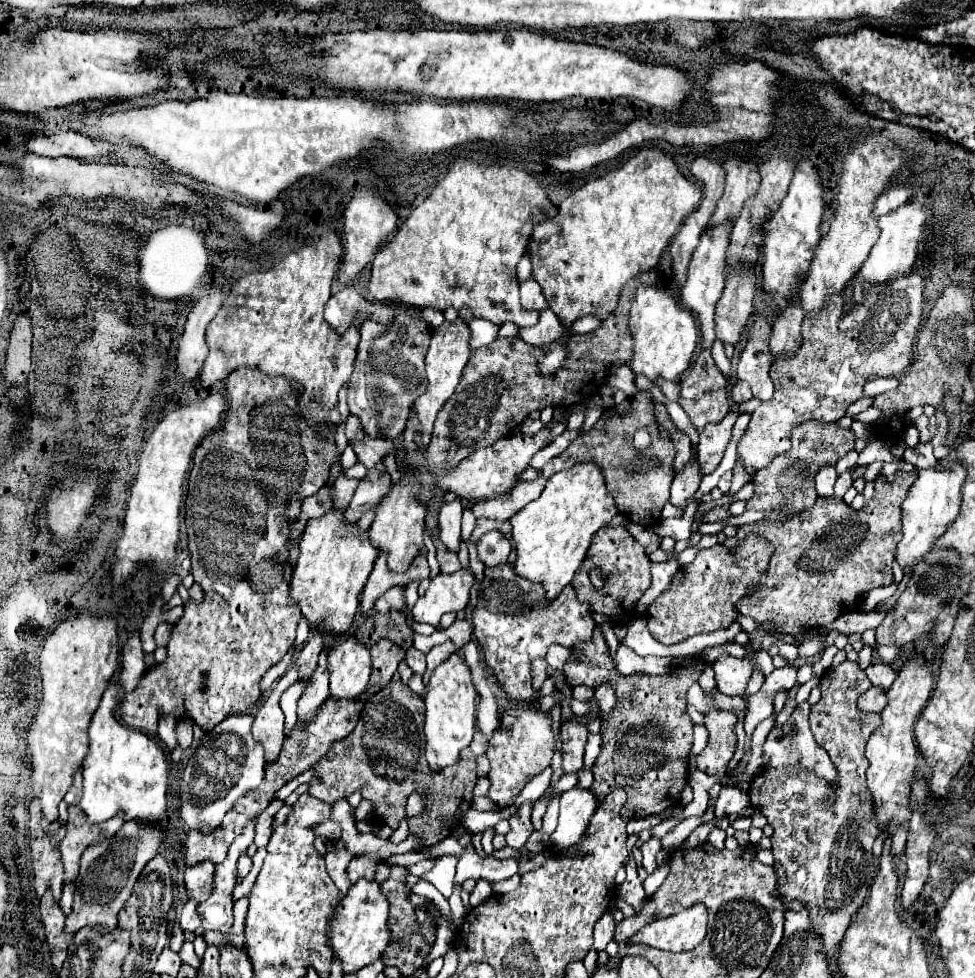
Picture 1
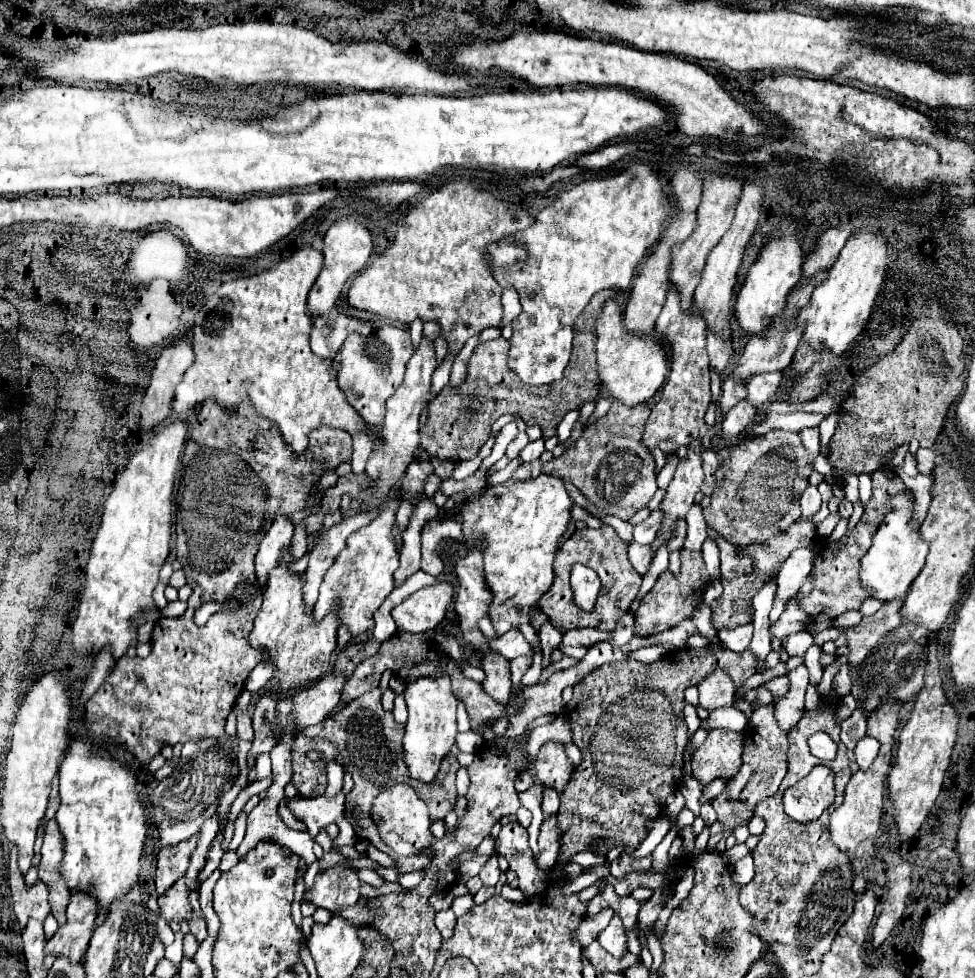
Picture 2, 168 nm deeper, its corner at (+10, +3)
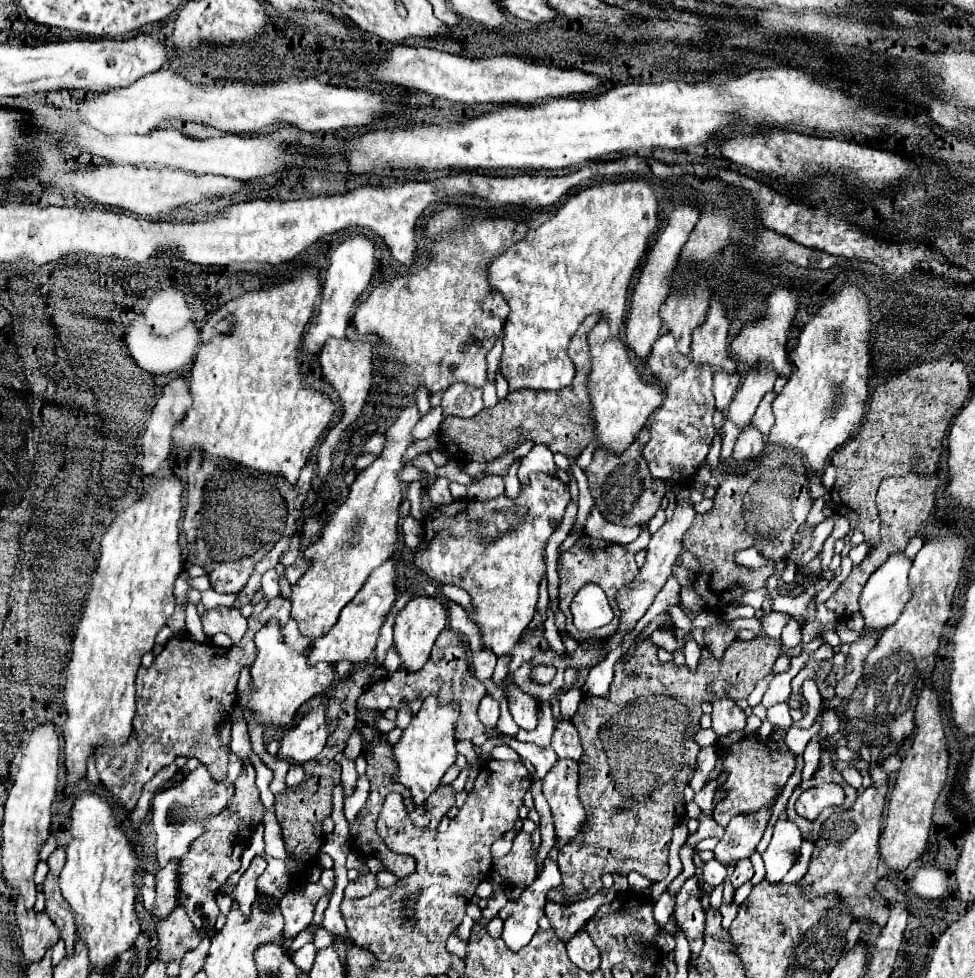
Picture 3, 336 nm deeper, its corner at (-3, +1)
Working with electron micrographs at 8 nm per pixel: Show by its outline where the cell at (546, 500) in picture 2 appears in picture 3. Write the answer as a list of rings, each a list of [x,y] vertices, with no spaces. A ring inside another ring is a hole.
[[[543,472],[529,476],[527,484],[521,484],[517,498],[499,496],[493,500],[455,500],[447,506],[439,506],[423,518],[425,536],[415,554],[415,566],[429,578],[441,584],[453,584],[467,590],[473,598],[475,614],[469,616],[483,634],[485,648],[503,656],[513,650],[521,632],[529,626],[535,614],[539,598],[539,584],[545,578],[545,548],[549,536],[557,530],[563,520],[565,508],[571,502],[569,486],[559,478],[551,478]]]

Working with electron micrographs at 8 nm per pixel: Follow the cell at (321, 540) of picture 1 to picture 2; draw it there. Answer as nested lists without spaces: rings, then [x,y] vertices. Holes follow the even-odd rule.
[[[284,548],[276,568],[268,576],[268,584],[262,592],[264,602],[250,632],[250,646],[262,650],[264,662],[274,664],[274,678],[270,686],[276,696],[282,696],[292,688],[308,686],[318,678],[326,676],[332,670],[330,660],[332,652],[336,650],[336,630],[338,630],[336,614],[330,612],[322,622],[312,624],[312,614],[304,614],[302,602],[304,582],[298,578],[300,574],[288,572],[288,564],[292,562],[294,560],[290,560],[290,548]]]

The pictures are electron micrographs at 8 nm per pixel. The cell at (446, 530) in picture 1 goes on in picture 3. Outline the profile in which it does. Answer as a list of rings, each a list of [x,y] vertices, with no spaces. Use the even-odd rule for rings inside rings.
[[[485,696],[479,706],[479,716],[481,716],[483,724],[495,726],[497,724],[495,720],[499,720],[499,702],[493,696]]]

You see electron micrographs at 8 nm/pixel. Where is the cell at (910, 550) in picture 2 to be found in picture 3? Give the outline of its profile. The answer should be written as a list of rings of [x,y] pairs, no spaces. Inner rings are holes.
[[[897,550],[893,552],[883,566],[879,566],[871,578],[867,580],[863,592],[861,592],[861,598],[859,598],[859,604],[861,604],[861,614],[865,618],[865,624],[875,628],[875,630],[883,630],[887,626],[891,626],[899,614],[903,612],[907,600],[913,596],[913,590],[909,586],[909,570],[911,570],[911,564],[913,560],[905,556],[903,550]]]

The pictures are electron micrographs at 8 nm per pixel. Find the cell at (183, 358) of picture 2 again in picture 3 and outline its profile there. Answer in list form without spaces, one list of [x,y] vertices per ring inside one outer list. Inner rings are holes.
[[[177,376],[173,382],[169,382],[155,408],[151,410],[151,416],[149,416],[149,424],[147,424],[147,430],[141,438],[141,448],[143,448],[143,462],[141,462],[141,474],[145,476],[151,476],[151,474],[157,474],[161,462],[171,454],[171,446],[173,446],[173,440],[171,440],[171,430],[173,426],[185,416],[187,408],[191,406],[191,390],[189,390],[189,376]]]

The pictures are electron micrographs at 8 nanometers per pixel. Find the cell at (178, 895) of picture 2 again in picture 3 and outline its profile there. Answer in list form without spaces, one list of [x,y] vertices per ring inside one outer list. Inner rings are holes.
[[[177,906],[165,920],[157,922],[157,936],[159,956],[167,962],[181,960],[187,950],[193,950],[203,940],[183,906]]]

